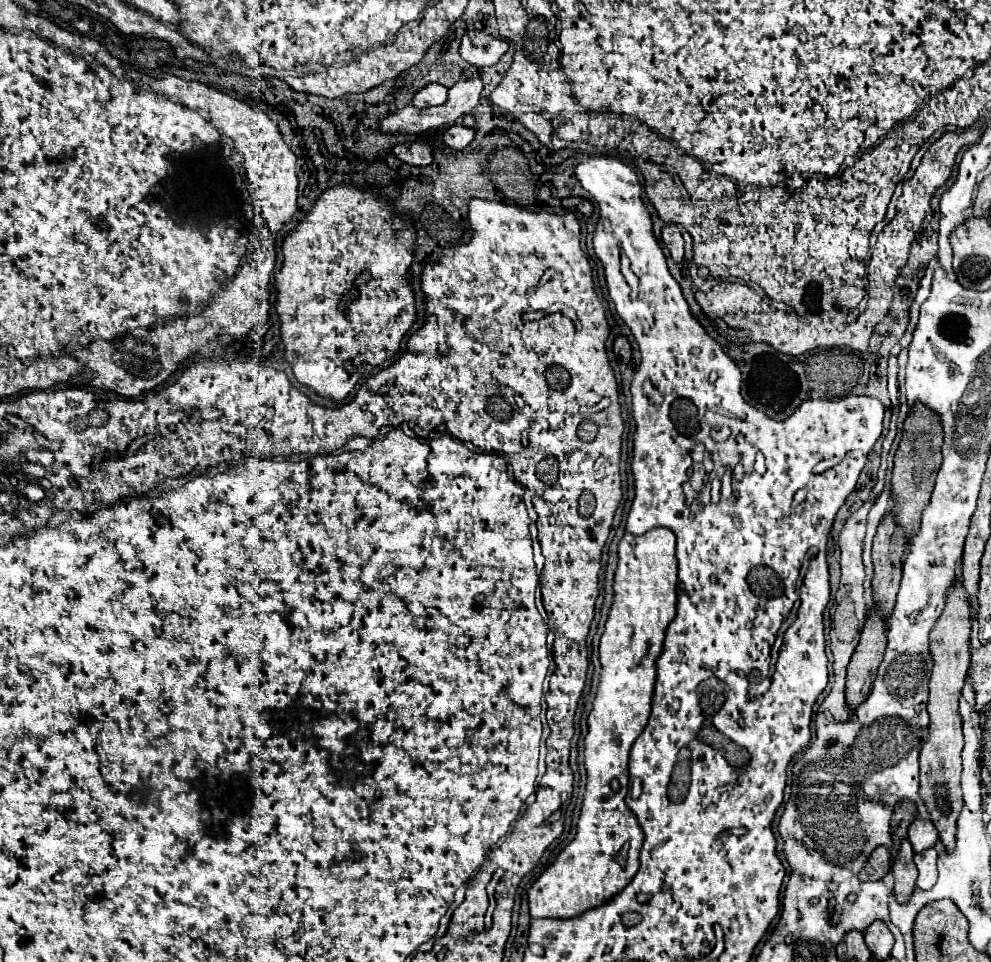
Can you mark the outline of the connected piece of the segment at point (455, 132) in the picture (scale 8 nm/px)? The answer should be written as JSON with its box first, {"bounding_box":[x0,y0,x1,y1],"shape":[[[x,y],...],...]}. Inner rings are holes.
{"bounding_box":[443,124,475,150],"shape":[[[453,124],[443,132],[443,142],[455,150],[463,150],[475,136],[473,128],[461,126],[461,124]]]}

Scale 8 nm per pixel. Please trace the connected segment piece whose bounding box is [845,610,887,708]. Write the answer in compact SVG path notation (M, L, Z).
M871 610L867 616L867 622L863 626L859 644L847 666L845 698L847 698L849 708L857 708L871 692L877 668L883 662L885 646L887 646L885 624L879 618L879 614L875 610Z

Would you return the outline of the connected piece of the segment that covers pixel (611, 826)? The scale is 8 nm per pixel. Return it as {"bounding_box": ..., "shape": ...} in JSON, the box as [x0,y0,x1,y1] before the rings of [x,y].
{"bounding_box":[527,528,675,918],"shape":[[[653,528],[641,536],[625,532],[619,542],[619,564],[613,590],[613,606],[599,644],[599,660],[603,666],[601,682],[587,722],[587,792],[577,822],[577,834],[551,868],[547,868],[527,890],[533,918],[579,916],[623,890],[639,870],[643,832],[637,816],[625,804],[629,784],[627,760],[631,744],[647,724],[655,684],[655,660],[663,650],[665,628],[675,618],[675,534],[667,528]]]}

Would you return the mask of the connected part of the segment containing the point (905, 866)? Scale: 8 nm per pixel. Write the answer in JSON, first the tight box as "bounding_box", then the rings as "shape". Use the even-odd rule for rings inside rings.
{"bounding_box":[893,840,917,904],"shape":[[[909,840],[901,842],[899,854],[895,858],[893,864],[893,876],[895,876],[895,898],[899,904],[907,904],[911,900],[911,894],[915,890],[915,882],[917,882],[917,868],[913,864],[913,848],[909,844]]]}

